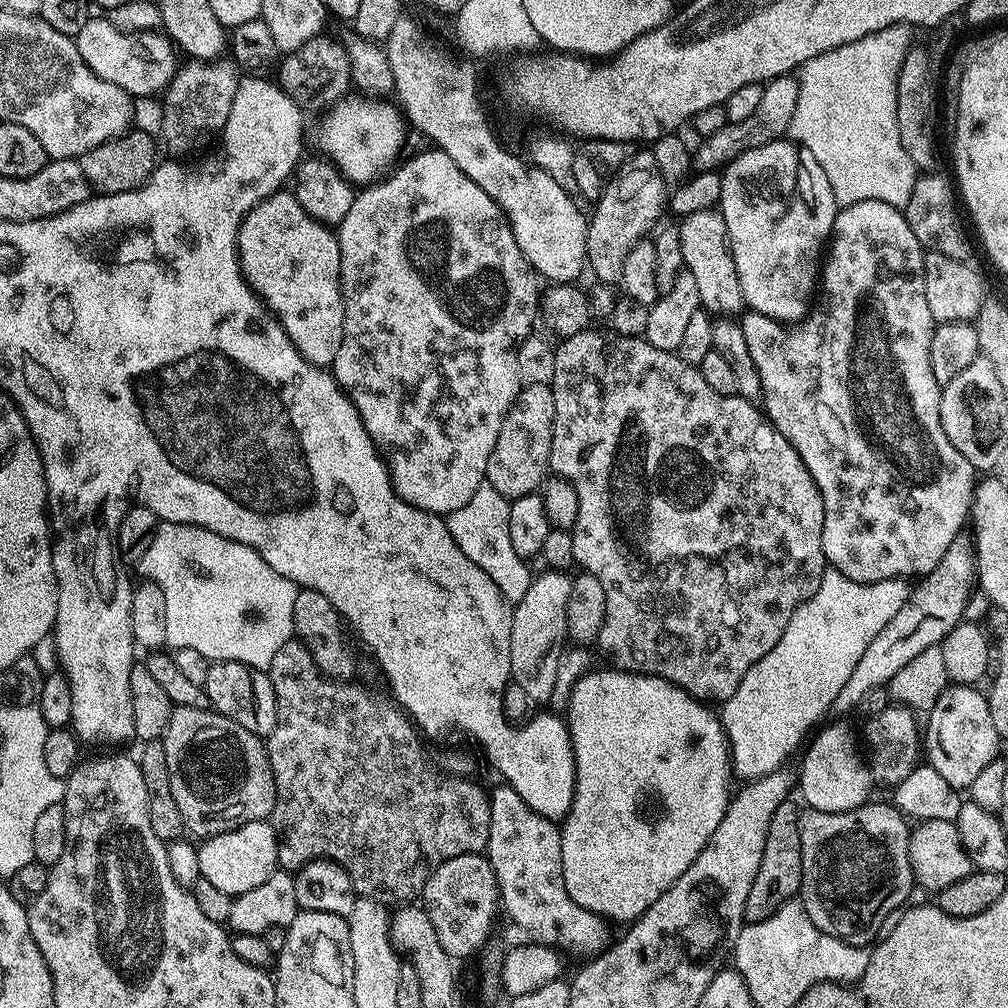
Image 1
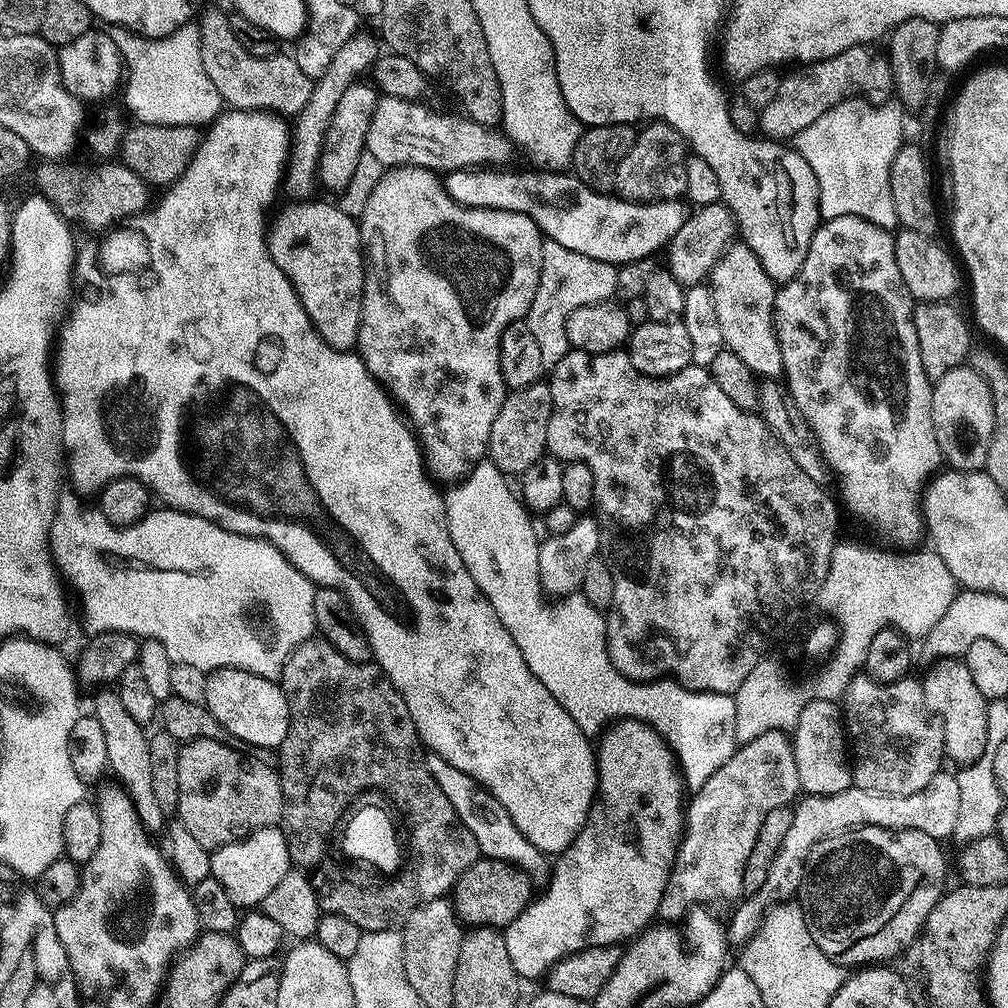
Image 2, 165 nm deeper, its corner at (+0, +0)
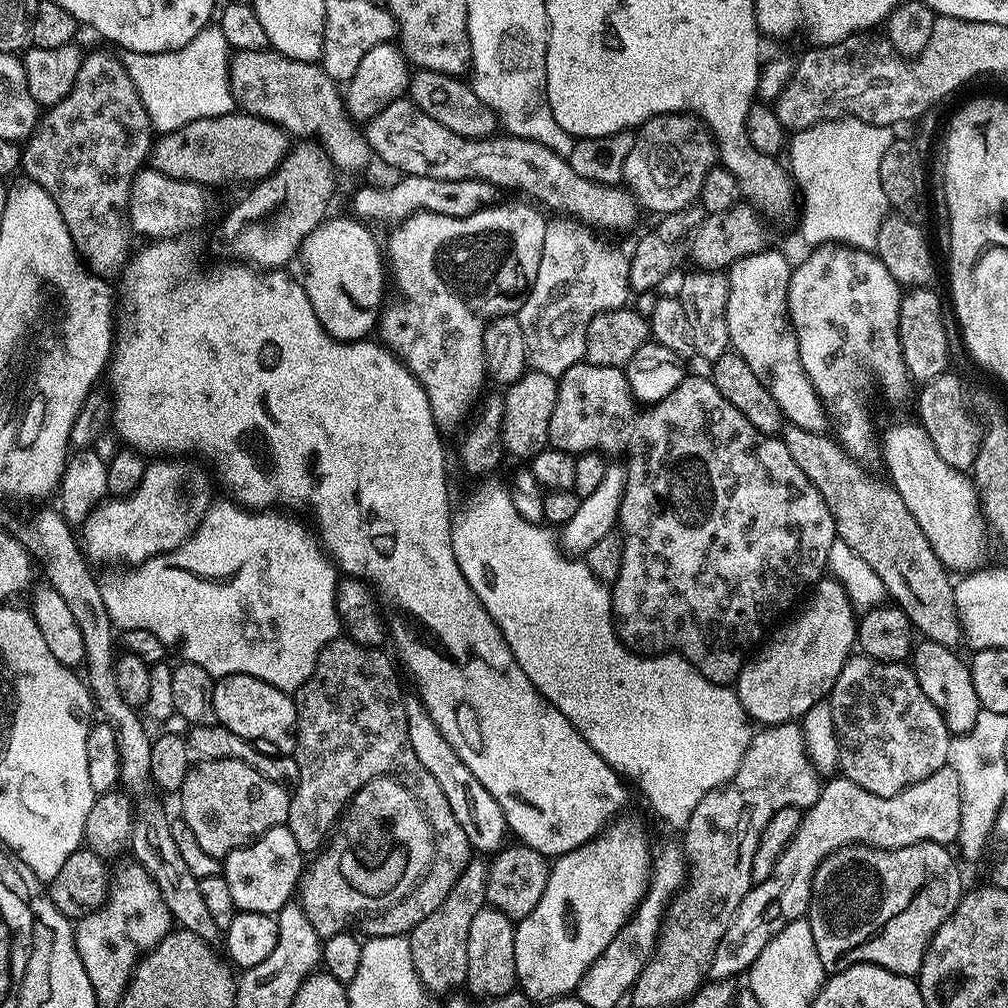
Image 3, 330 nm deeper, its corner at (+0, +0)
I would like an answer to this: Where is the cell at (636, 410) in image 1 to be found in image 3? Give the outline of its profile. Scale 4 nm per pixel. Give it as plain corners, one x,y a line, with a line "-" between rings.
581,362
570,366
570,370
566,370
566,374
559,377
556,389
558,402
554,402
554,414
550,414
550,430
548,431
548,442
551,447
573,454
595,451
613,454
612,452
620,452
623,448
628,451
626,490
622,498
618,521
619,531
624,537
622,570
610,588
617,636
629,648
641,654
673,651
685,656
710,682
731,685
754,646
765,639
764,627
783,608
790,607
803,588
811,589
816,581
825,575
830,546
838,537
834,518
822,494
818,494
818,490
809,482
806,474
798,470
798,465
794,463
794,458
790,458
790,450
786,450
783,439
780,436
767,436
754,430
754,426
750,426
750,422
746,422
746,418
742,418
742,414
738,414
738,410
734,410
734,406
730,406
730,402
726,402
722,394
718,394
718,386
714,386
714,382
707,375
685,375
676,389
670,391
666,398
647,407
644,413
636,412
637,405
628,388
624,368
594,366

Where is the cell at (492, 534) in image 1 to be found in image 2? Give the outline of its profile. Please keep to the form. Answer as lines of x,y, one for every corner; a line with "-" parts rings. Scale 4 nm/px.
490,459
479,460
474,466
474,470
470,470
470,474
463,480
453,483
449,492
443,493
444,509
446,510
446,526
450,530
450,542
454,542
454,550
458,550
458,555
462,558
462,562
466,562
466,570
470,570
470,578
474,578
474,582
478,582
478,590
482,590
482,594
486,594
486,598
490,602
490,606
494,606
494,614
498,614
498,619
502,621
502,626
506,626
506,630
510,630
510,638
514,638
514,642
518,645
518,650
522,650
522,658
526,658
526,666
530,666
530,670
534,674
534,678
538,678
538,682
542,682
542,686
546,686
546,690
550,690
550,694
554,694
554,698
558,698
558,702
562,706
562,710
566,710
566,714
570,714
570,718
574,718
574,722
578,722
581,730
589,736
595,737
606,725
618,720
619,718
627,718
630,720
643,720
649,724
658,735
663,736
669,748
672,749
677,761
678,767
684,777
684,783
689,789
695,790
701,788
706,782
706,778
710,778
710,774
714,774
714,770
719,768
726,762
730,762
730,758
736,753
738,741
736,739
736,731
734,730
734,706
735,699
729,694
718,694
717,692
692,692
689,688
682,684
676,683
671,678
662,680
646,680
638,681
626,678
613,664
610,662
610,654
608,653
608,626
606,616
601,609
590,606
586,602
586,598
582,594
573,594
563,597
563,600
556,608
556,616
552,616
552,608
546,602
546,598
540,587
540,575
538,574
538,550
540,549
540,540
536,532
532,529
533,517
527,508
524,507
519,495
510,485
509,477
505,476
502,470
498,470
498,466
494,466
494,462

